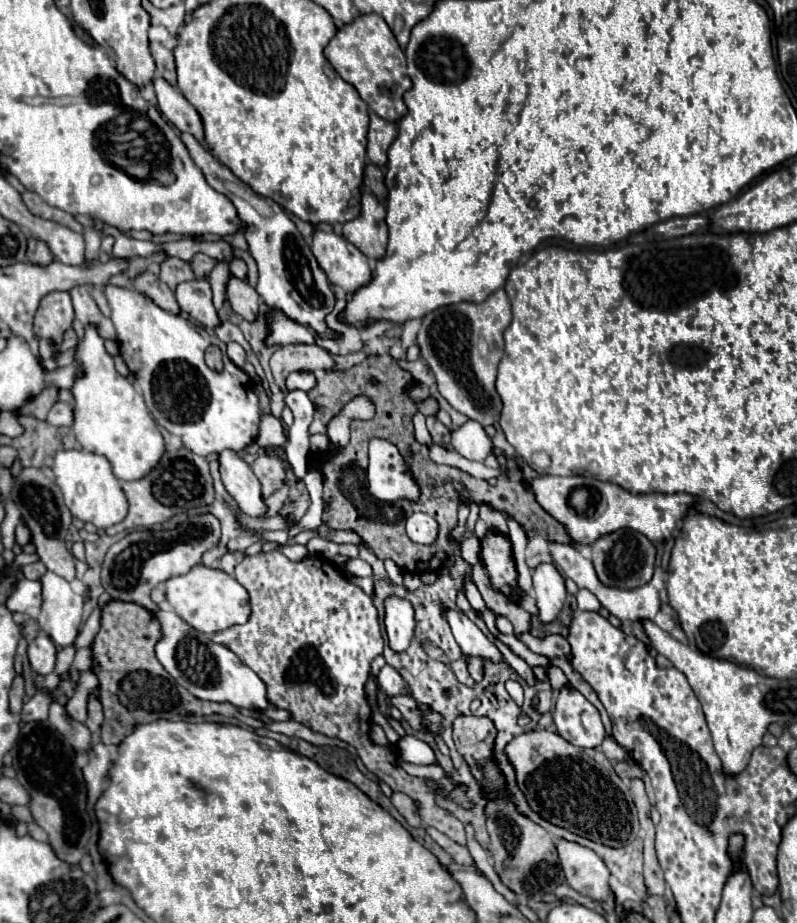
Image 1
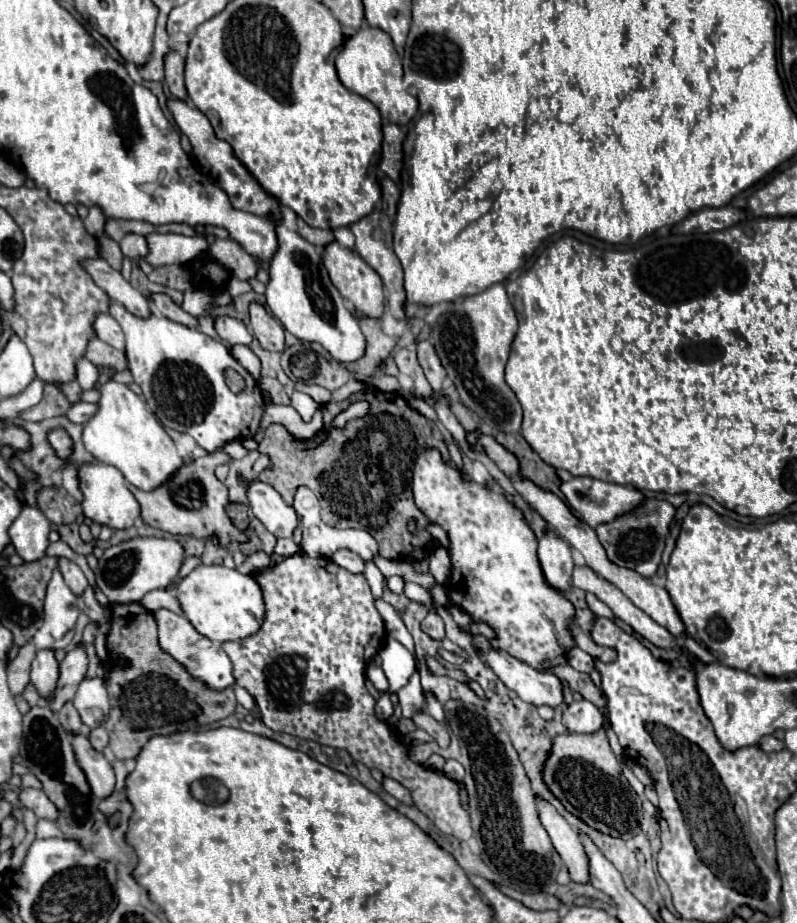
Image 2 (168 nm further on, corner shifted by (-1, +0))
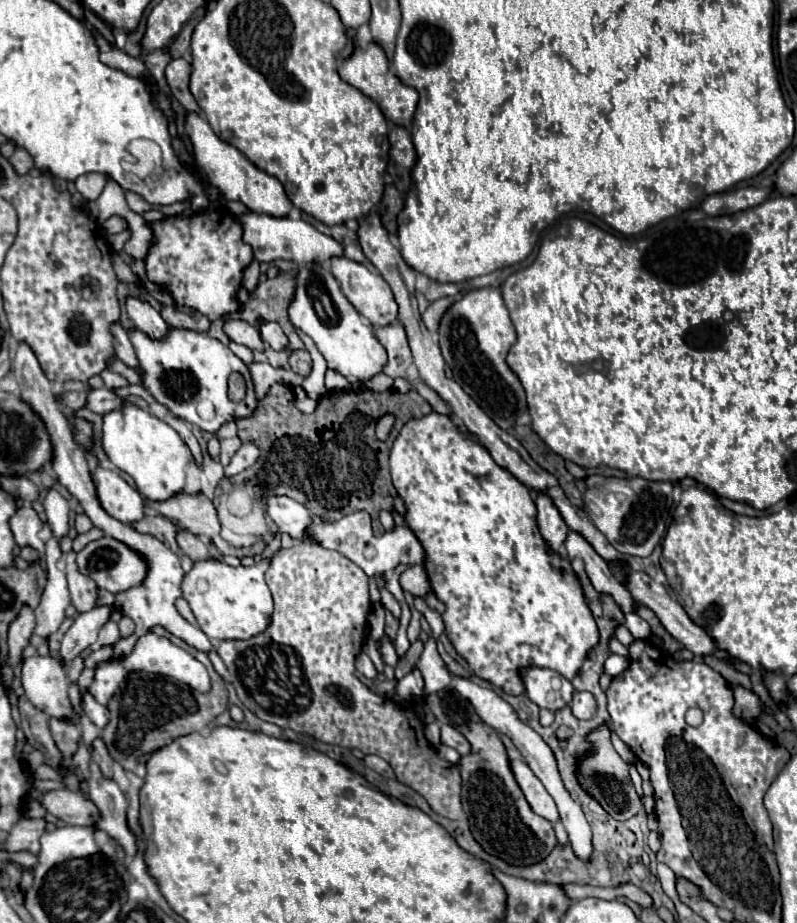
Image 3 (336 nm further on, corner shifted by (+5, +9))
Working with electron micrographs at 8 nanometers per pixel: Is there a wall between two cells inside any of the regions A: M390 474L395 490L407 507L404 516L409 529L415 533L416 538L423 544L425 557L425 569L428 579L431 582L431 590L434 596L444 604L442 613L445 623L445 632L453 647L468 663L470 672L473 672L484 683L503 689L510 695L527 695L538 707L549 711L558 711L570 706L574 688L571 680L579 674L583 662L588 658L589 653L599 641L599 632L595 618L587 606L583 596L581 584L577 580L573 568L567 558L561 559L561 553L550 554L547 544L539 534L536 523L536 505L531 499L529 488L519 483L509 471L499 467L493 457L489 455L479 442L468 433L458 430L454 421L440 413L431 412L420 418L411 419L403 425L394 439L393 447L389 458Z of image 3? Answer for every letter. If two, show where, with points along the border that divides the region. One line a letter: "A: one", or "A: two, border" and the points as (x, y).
A: two, border (570, 680), (552, 668), (521, 666), (517, 672), (524, 693)

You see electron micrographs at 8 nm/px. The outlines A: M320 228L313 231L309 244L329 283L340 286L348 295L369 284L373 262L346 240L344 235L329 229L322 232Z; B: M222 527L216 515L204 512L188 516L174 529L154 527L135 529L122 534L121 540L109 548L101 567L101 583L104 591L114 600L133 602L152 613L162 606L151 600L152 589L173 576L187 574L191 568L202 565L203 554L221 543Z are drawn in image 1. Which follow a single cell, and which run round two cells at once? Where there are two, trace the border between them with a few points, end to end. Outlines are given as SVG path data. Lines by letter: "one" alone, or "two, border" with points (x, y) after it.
A: one
B: one

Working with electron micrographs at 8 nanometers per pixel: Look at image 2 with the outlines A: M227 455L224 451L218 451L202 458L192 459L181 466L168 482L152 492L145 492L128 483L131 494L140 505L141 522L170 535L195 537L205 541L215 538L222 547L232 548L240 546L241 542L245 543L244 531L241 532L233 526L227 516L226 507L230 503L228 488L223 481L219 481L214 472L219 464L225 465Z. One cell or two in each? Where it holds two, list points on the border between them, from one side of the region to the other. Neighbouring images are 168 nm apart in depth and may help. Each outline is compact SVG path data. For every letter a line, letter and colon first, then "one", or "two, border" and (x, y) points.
A: one

